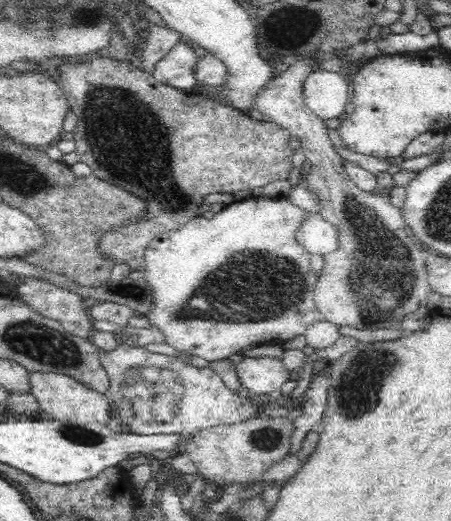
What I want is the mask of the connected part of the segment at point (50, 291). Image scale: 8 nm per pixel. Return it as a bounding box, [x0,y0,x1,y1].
[17,279,92,340]

